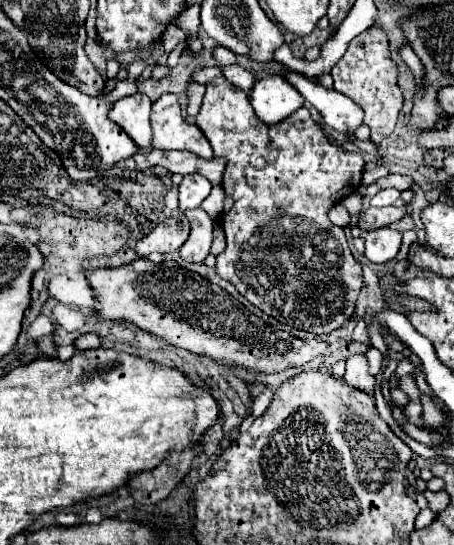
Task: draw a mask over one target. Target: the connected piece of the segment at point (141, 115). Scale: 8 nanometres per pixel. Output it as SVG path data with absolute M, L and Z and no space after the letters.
M142 94L134 96L124 96L112 104L108 110L108 118L122 126L126 134L140 146L140 148L150 148L152 140L152 130L150 130L150 108L152 102Z

